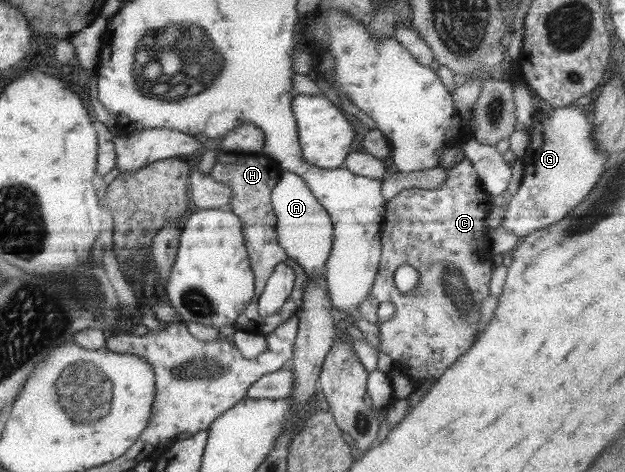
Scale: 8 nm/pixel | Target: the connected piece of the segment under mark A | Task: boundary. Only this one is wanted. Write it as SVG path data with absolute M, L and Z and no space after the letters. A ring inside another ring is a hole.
M283 171L278 183L272 188L271 203L276 215L275 230L277 243L292 265L302 267L307 277L314 279L320 288L327 288L325 281L325 266L333 247L333 223L330 214L312 194L304 178Z

